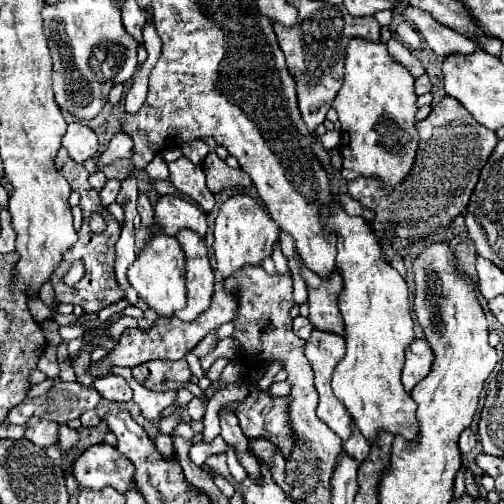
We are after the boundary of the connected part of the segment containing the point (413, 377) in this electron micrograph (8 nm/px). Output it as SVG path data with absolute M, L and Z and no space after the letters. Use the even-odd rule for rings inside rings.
M416 339L408 351L406 351L406 365L402 371L402 385L408 393L412 393L412 389L416 387L418 381L422 381L432 367L434 361L434 351L430 349L428 341L424 339Z

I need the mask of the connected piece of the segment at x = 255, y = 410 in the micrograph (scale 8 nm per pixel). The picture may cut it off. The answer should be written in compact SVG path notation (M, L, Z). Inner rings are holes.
M252 379L248 397L234 409L244 435L272 441L284 459L290 459L294 447L294 431L288 415L290 399L292 397L272 397L268 391L258 389Z

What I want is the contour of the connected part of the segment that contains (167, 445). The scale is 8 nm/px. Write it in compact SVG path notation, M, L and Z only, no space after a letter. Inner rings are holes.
M158 432L158 435L156 435L155 438L155 446L157 450L164 455L166 458L173 458L176 456L174 447L173 447L173 442L170 441L170 437L165 434L161 434Z

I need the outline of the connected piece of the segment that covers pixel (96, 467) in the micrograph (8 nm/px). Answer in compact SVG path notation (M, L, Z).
M106 443L94 445L86 453L82 453L74 461L72 473L80 485L90 489L114 487L122 495L126 495L130 487L136 489L134 465L116 447L110 447Z

